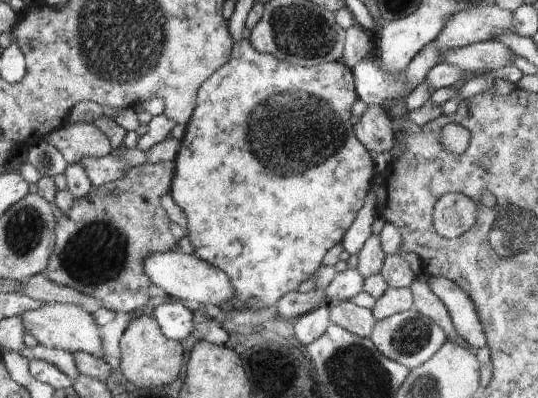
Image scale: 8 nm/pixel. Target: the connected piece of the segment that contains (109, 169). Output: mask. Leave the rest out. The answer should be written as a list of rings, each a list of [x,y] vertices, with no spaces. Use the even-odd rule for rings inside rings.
[[[113,154],[101,158],[83,157],[79,161],[79,165],[85,169],[93,186],[121,179],[121,177],[125,177],[125,173],[129,173],[129,169],[132,169],[123,159],[119,159],[117,155]]]

